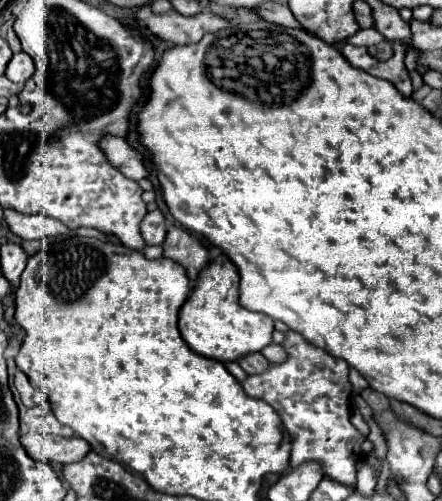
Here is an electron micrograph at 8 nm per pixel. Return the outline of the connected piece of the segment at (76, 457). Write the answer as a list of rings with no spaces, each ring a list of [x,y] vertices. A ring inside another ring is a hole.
[[[28,433],[20,437],[22,447],[26,449],[28,457],[44,461],[44,463],[74,463],[80,461],[88,453],[86,441],[80,437],[64,439],[64,437],[54,437],[54,435],[40,435],[40,433]]]

